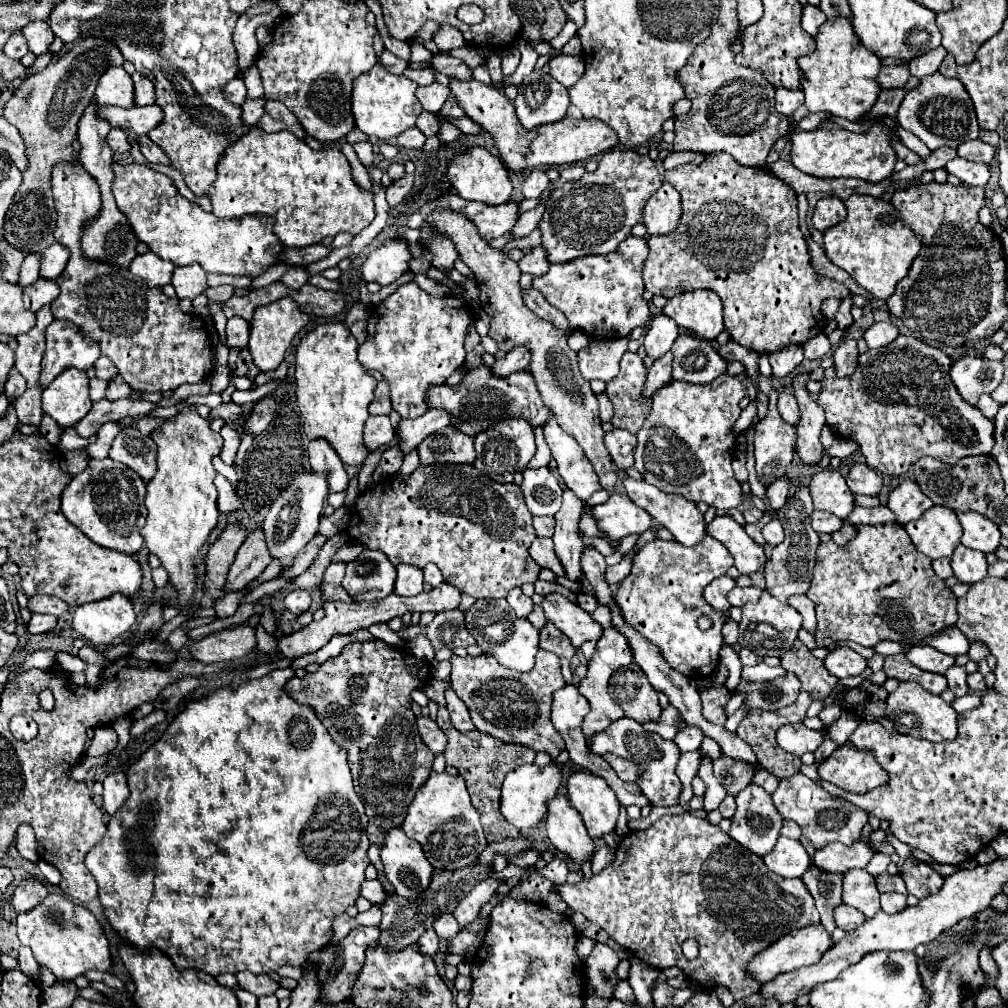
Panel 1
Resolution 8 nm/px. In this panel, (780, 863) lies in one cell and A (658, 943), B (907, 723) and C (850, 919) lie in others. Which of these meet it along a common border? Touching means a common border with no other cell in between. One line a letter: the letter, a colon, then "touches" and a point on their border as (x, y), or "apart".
A: touches (777, 873)
B: apart
C: apart

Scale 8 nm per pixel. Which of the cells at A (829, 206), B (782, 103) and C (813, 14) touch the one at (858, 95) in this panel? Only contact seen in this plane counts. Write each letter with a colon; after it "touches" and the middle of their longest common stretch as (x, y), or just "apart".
A: apart
B: touches (804, 95)
C: touches (819, 27)

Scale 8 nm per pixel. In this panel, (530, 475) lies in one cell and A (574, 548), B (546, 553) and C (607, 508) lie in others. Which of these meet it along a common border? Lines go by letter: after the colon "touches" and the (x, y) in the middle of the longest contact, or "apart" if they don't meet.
A: touches (560, 503)
B: apart
C: apart

